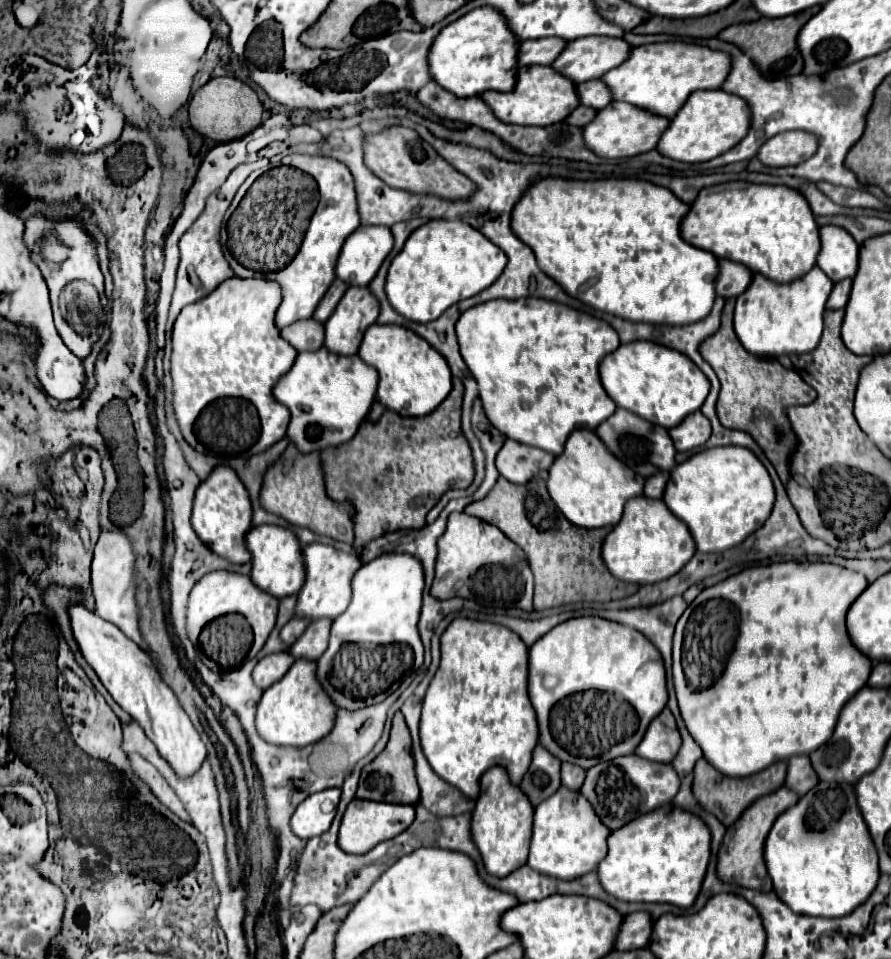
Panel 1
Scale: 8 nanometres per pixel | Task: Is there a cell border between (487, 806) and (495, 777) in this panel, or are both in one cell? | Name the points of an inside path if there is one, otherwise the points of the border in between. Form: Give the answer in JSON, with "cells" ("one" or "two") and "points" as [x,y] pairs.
{"cells":"one","points":[[494,794]]}

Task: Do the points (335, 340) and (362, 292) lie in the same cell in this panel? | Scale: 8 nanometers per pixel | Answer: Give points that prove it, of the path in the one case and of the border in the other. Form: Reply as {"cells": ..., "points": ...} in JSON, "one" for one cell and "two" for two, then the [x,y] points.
{"cells":"one","points":[[336,329],[352,321],[355,300]]}

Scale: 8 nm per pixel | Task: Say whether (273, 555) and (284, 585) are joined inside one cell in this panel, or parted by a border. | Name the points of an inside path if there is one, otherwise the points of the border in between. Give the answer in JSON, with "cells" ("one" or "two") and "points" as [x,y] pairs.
{"cells":"one","points":[[270,570]]}

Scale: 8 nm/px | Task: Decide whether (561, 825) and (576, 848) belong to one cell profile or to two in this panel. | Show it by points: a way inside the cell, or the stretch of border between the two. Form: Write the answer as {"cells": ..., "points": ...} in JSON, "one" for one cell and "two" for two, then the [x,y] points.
{"cells":"one","points":[[575,848]]}

